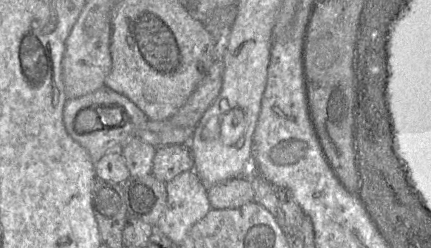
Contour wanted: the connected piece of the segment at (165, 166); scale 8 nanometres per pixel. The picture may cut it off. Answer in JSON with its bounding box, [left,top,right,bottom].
[151,145,194,183]

